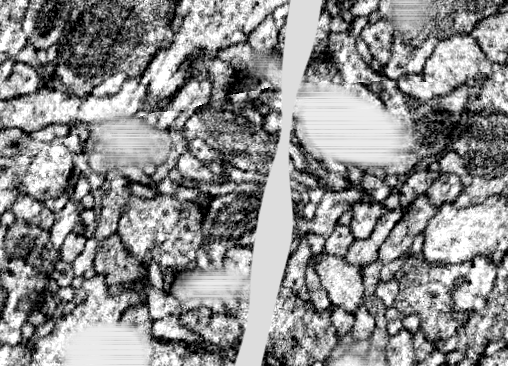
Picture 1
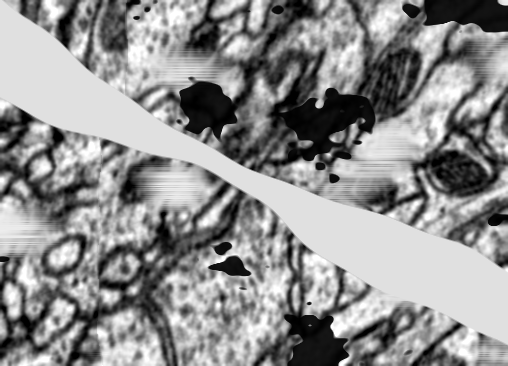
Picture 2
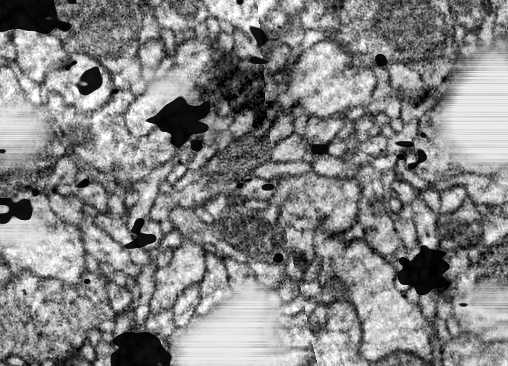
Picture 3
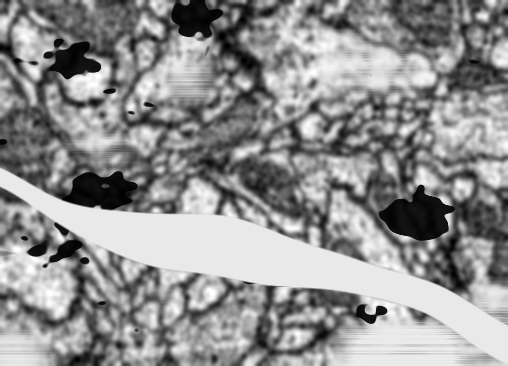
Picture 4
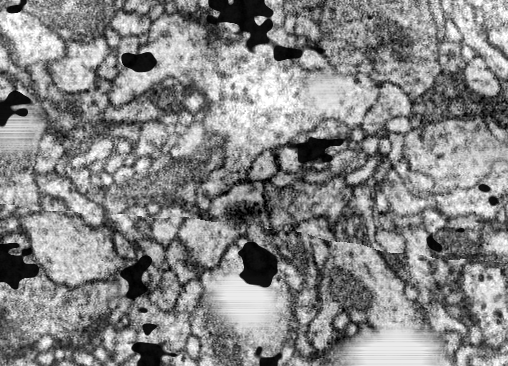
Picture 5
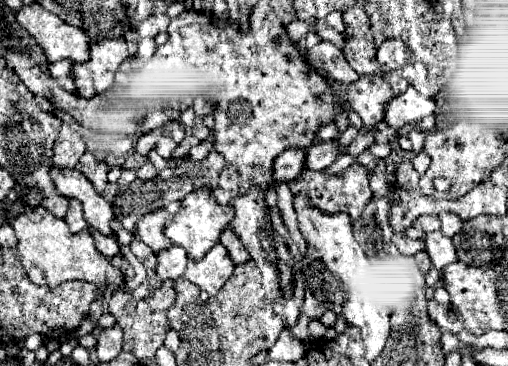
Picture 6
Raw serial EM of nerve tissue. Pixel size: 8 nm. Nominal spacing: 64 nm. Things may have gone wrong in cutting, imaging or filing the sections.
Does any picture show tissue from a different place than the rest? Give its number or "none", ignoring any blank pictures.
2

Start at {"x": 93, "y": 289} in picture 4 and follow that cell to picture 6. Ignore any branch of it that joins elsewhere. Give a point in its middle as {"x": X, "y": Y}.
{"x": 108, "y": 248}

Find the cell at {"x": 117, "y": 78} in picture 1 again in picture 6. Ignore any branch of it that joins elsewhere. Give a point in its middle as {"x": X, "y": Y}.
{"x": 412, "y": 106}

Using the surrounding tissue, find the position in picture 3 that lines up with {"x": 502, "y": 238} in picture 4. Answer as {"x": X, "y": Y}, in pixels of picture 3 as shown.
{"x": 491, "y": 252}

